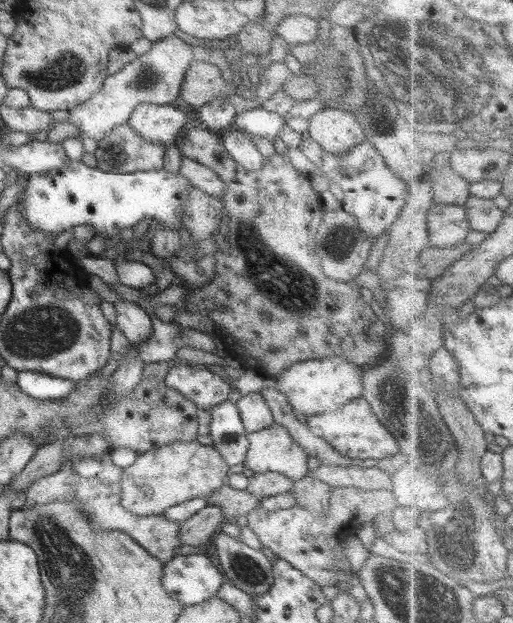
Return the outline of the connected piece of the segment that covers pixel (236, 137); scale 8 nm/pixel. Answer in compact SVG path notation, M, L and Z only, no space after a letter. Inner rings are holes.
M232 128L221 134L223 147L243 169L260 170L268 159L263 156L246 132Z

